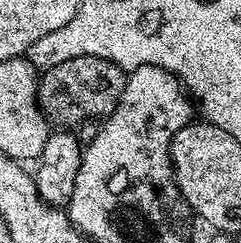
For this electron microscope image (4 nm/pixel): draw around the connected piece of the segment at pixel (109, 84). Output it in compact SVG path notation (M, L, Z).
M73 57L73 61L61 61L61 65L48 67L42 72L39 83L39 102L44 112L59 111L66 105L67 99L75 103L79 111L87 115L106 117L121 101L121 93L125 93L128 72L101 57Z

